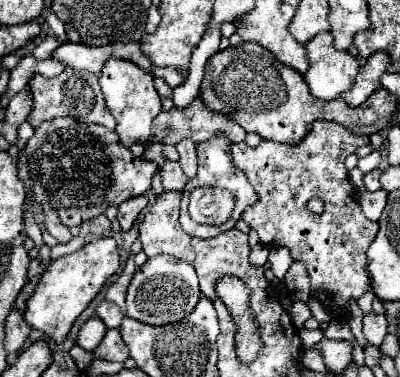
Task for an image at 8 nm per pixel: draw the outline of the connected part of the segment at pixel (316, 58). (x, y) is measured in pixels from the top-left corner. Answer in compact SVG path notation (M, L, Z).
M329 33L315 35L305 49L309 69L303 77L311 89L311 95L331 101L351 87L359 71L359 63L347 51L337 51Z

